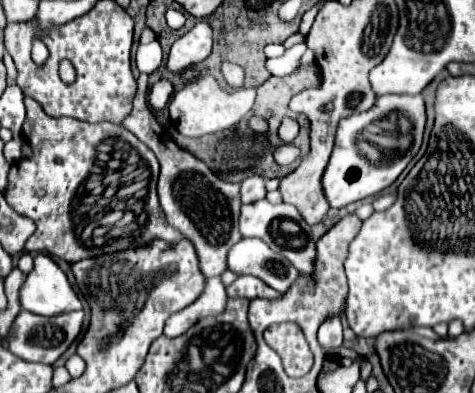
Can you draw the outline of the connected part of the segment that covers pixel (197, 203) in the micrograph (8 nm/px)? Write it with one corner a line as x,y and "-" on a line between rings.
141,73
137,79
137,93
133,99
133,109
125,117
123,127
129,129
139,141
143,141
159,159
161,163
161,175
157,183
159,203
161,209
169,221
181,235
193,241
201,271
205,277
221,275
227,269
227,253
229,249
241,239
239,235
239,185
237,183
225,183
211,175
209,167
191,155
189,151
183,151
177,147
173,139
169,139
169,133
165,135
161,131
161,125
153,117
149,105
147,105
147,92
149,89
149,75

